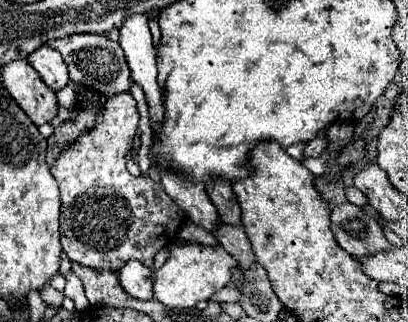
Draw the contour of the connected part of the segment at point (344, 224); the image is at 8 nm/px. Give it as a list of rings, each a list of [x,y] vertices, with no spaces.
[[[351,202],[339,204],[331,210],[331,224],[337,244],[351,256],[365,256],[369,252],[391,248],[377,220]]]

